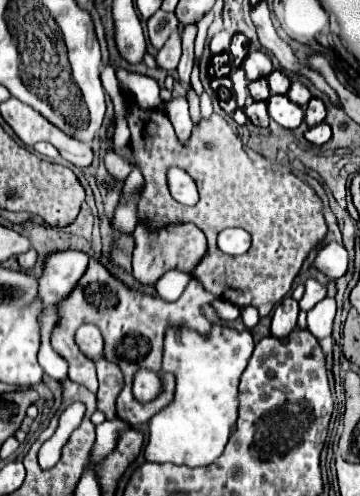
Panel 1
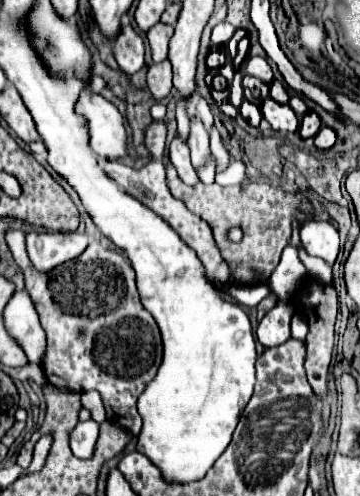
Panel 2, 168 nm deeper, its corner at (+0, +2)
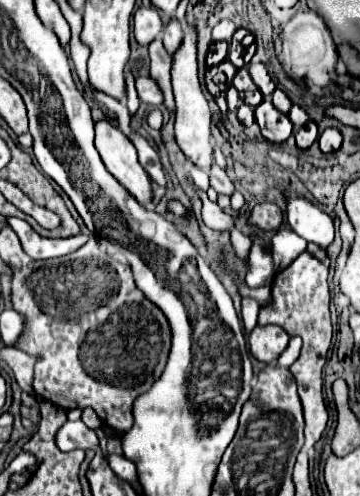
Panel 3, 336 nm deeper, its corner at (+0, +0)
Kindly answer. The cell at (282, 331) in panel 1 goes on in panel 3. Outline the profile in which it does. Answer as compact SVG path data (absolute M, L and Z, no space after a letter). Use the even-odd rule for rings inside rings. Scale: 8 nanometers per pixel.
M257 325L249 335L249 351L261 363L275 363L287 343L289 335L279 325Z

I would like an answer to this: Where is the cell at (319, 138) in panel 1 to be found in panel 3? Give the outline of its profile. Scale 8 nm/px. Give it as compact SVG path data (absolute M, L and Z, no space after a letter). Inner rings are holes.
M325 129L321 133L321 137L319 137L319 145L321 145L323 153L337 151L341 147L341 141L343 141L343 137L341 137L341 133L337 129Z

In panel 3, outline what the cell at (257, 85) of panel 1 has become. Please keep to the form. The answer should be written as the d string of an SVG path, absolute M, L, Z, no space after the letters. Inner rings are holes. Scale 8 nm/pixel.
M243 67L243 69L237 71L237 75L233 79L233 85L239 91L239 97L243 99L243 103L247 103L249 107L255 109L263 101L263 95L261 95L261 91L257 91L257 85L253 83L247 67Z

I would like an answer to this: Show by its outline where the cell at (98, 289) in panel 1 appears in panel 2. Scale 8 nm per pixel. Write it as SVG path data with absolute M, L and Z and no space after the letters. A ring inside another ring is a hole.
M7 231L7 245L13 251L13 257L25 275L25 285L31 293L31 299L41 317L41 325L47 333L47 353L43 361L43 371L49 383L57 387L69 387L71 391L99 391L107 409L107 419L119 423L121 427L137 435L141 431L137 397L145 391L147 383L155 377L159 369L161 335L155 319L141 305L135 285L135 273L129 261L119 253L99 245L99 241L93 241L77 259L67 261L49 275L43 275L33 269L33 263L27 257L23 231Z

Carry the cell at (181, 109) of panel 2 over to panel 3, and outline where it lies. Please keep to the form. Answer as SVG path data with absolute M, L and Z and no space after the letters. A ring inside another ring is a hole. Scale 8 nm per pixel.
M190 165L190 176L195 185L202 191L207 191L210 187L209 177L203 169Z

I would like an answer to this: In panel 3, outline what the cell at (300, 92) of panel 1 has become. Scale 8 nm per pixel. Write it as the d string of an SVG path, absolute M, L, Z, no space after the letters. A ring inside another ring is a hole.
M293 105L291 111L289 111L289 119L291 119L291 123L295 125L295 131L297 131L297 129L301 129L309 121L309 115L299 105Z

